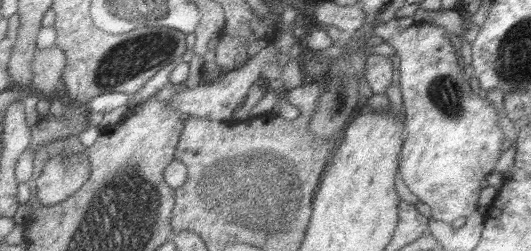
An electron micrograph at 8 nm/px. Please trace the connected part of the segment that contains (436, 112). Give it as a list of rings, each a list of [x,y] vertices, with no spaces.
[[[396,18],[388,24],[378,24],[374,34],[384,38],[386,44],[396,48],[400,58],[400,92],[404,102],[404,126],[406,140],[402,142],[398,172],[408,186],[408,190],[424,204],[430,206],[432,220],[452,224],[456,218],[468,218],[478,208],[478,192],[482,190],[478,184],[492,172],[500,152],[502,130],[498,128],[498,118],[494,106],[474,88],[474,84],[464,80],[464,66],[460,62],[458,50],[450,44],[452,32],[446,32],[446,26],[436,26],[428,22],[412,24],[406,30],[398,30]]]

